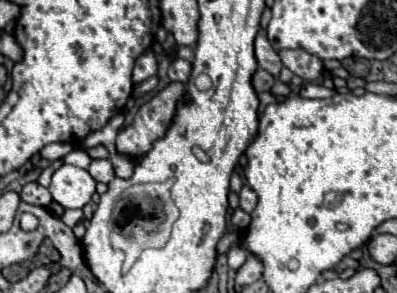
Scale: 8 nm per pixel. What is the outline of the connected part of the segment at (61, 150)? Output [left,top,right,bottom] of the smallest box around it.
[40,143,74,161]

